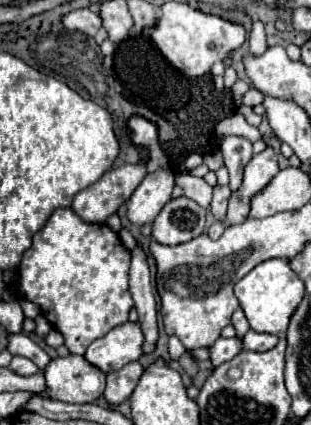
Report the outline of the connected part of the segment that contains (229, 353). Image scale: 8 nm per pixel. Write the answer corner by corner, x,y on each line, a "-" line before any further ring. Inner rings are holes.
219,338
215,344
209,346
209,360
217,368
223,362
229,362
233,356
241,352
241,340
239,338

